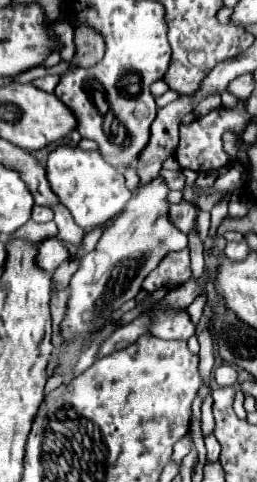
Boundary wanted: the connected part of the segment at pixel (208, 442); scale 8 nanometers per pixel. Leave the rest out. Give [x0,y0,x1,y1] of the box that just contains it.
[205,435,219,463]

